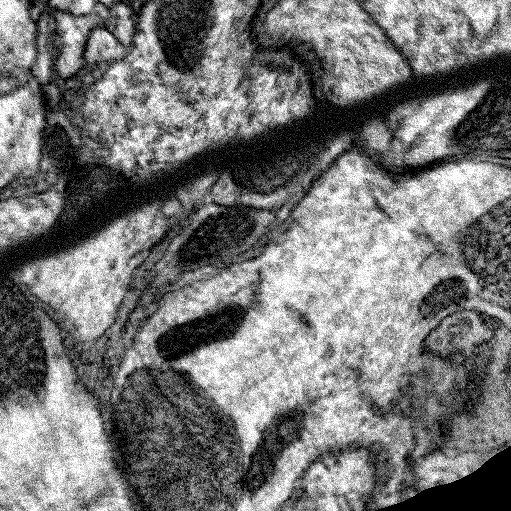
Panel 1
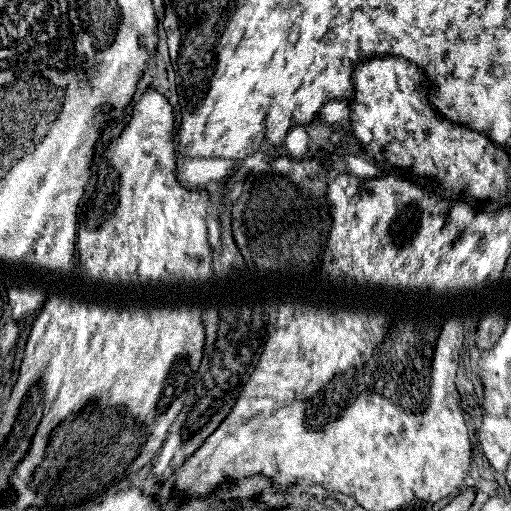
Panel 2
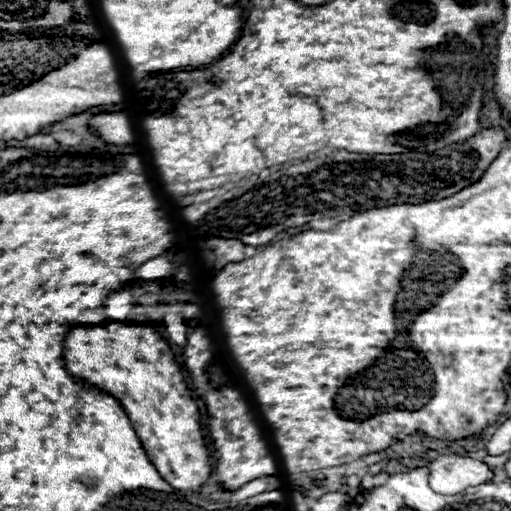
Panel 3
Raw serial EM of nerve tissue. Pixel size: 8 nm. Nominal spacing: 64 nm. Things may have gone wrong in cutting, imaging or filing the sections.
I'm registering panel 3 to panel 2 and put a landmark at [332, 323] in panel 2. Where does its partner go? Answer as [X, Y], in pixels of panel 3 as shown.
[354, 290]

